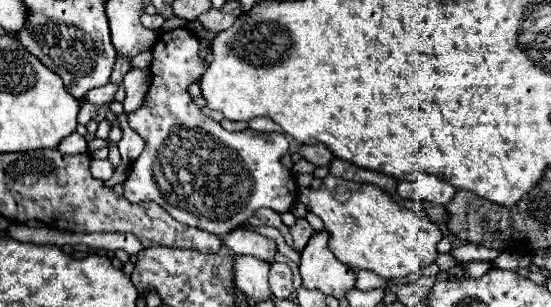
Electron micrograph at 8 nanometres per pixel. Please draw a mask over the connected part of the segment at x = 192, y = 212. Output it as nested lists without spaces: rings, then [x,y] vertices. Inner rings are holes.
[[[189,29],[161,33],[153,47],[151,87],[145,95],[143,105],[127,117],[129,127],[143,137],[145,149],[137,157],[137,161],[131,163],[131,175],[125,181],[125,197],[131,203],[157,201],[177,221],[223,237],[247,223],[247,219],[261,207],[269,207],[277,213],[289,211],[297,201],[297,185],[291,171],[287,171],[281,163],[281,157],[289,149],[283,133],[259,133],[253,129],[229,133],[193,103],[187,87],[199,81],[201,73],[207,69],[207,65],[197,57],[197,51],[199,41]]]

